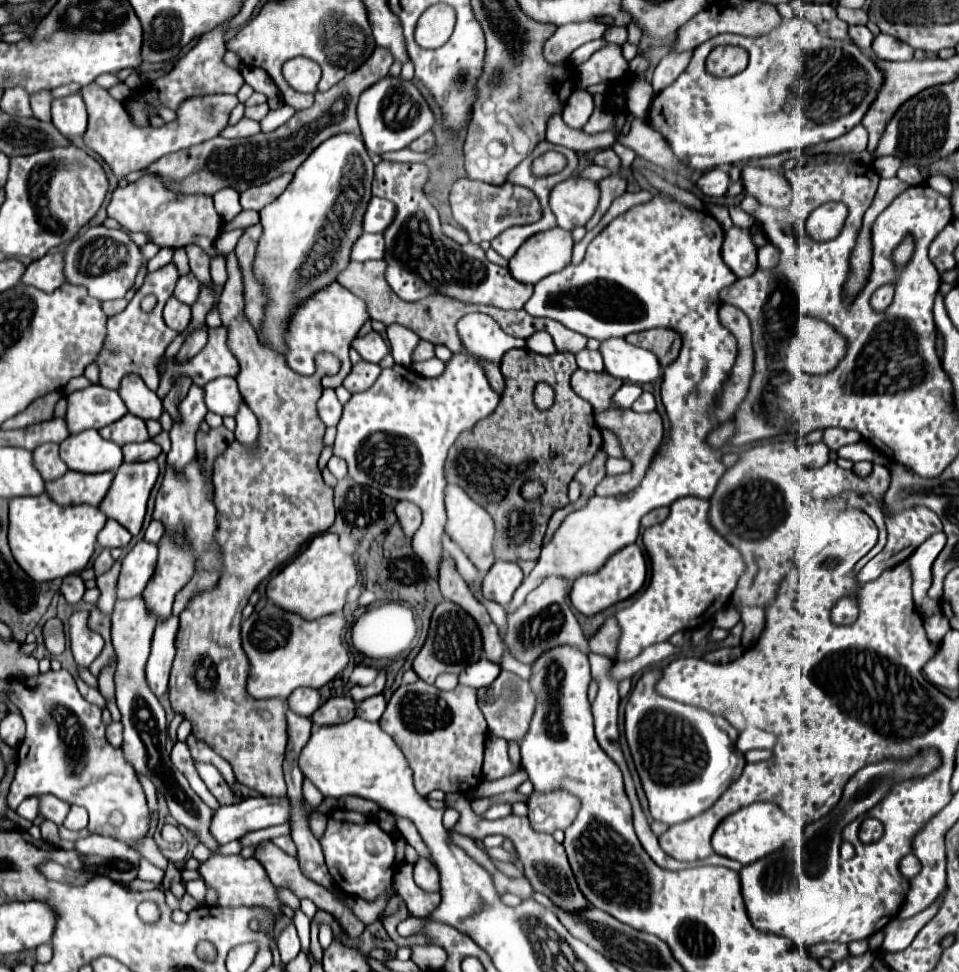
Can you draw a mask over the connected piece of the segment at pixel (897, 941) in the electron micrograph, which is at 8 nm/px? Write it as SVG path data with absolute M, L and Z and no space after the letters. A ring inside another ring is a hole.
M934 902L932 906L928 906L926 910L922 910L920 914L916 914L912 918L906 918L906 920L894 918L894 920L890 920L890 924L884 926L884 930L882 930L884 932L882 948L888 950L888 952L896 952L896 950L906 948L914 940L914 936L918 934L918 930L936 914L938 906L940 904Z

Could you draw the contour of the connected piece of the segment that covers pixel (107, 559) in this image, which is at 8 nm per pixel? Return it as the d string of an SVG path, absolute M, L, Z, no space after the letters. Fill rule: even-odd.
M102 550L100 556L94 560L94 570L96 570L96 576L104 574L106 570L110 570L110 566L114 564L114 558L110 556L110 550Z

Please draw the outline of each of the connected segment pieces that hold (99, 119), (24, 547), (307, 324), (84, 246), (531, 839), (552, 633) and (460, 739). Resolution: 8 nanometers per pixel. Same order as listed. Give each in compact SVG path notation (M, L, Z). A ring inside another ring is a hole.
M95 82L82 90L82 97L88 112L88 130L84 136L84 144L94 150L114 174L128 174L132 170L142 170L144 166L156 162L160 156L170 154L174 150L190 148L210 138L220 136L220 132L228 126L230 112L238 104L236 96L226 94L210 94L210 96L192 96L184 100L176 110L176 120L166 122L164 126L136 126L128 118L122 103L113 99Z
M46 492L40 496L12 498L8 540L20 568L36 582L48 582L80 574L88 566L94 554L96 536L104 528L106 520L108 518L100 508L88 504L60 506Z
M338 282L320 288L310 298L302 300L288 320L288 330L284 332L286 364L298 374L312 376L314 374L314 356L318 352L332 352L342 360L342 370L336 376L322 378L322 388L338 388L344 382L344 378L350 374L352 362L350 362L348 350L366 320L370 320L366 302L362 298L358 298L356 294L352 294L348 288L340 286Z
M106 226L88 228L84 234L76 236L64 250L64 278L72 286L84 286L88 294L100 302L124 298L132 288L138 266L140 250L130 242L124 230L110 230Z
M458 796L456 810L460 812L460 820L452 828L452 832L458 832L458 834L468 836L472 840L484 840L490 834L502 834L502 836L510 838L514 848L516 848L516 852L518 852L518 856L520 856L520 862L524 866L524 874L532 884L532 890L546 894L552 900L554 908L560 908L560 910L566 910L566 912L584 912L586 908L590 908L590 902L586 900L586 896L582 896L582 892L580 892L580 888L576 884L576 878L574 878L572 868L568 864L564 846L558 844L550 834L534 832L530 828L528 818L520 818L520 816L514 816L514 814L510 814L510 816L506 816L502 820L492 820L492 822L484 820L478 814L472 812L470 802L464 796Z
M548 576L536 590L528 594L524 606L508 616L506 646L514 658L518 658L524 664L530 664L530 660L536 660L546 648L554 648L558 644L572 644L584 648L584 652L588 654L586 638L582 634L576 616L566 604L566 596L568 596L568 580L560 576Z
M424 680L402 684L392 694L380 726L408 758L408 764L414 770L414 786L422 796L428 796L432 790L466 794L482 782L488 728L476 704L474 688L458 684L454 690L442 692Z

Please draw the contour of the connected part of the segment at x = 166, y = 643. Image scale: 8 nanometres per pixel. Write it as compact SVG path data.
M170 616L156 626L150 658L146 662L146 680L154 696L164 696L168 692L168 674L174 660L174 636L178 630L178 616Z

